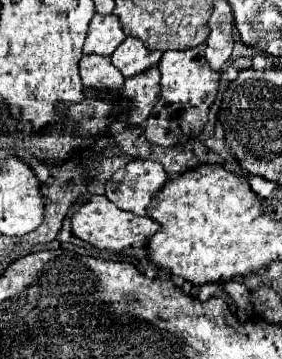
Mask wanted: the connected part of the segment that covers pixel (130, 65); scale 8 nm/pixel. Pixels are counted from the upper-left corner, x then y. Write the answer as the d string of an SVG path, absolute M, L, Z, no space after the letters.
M126 38L112 54L112 64L122 72L124 78L130 78L156 66L160 62L160 56L160 50L148 50L136 38Z

